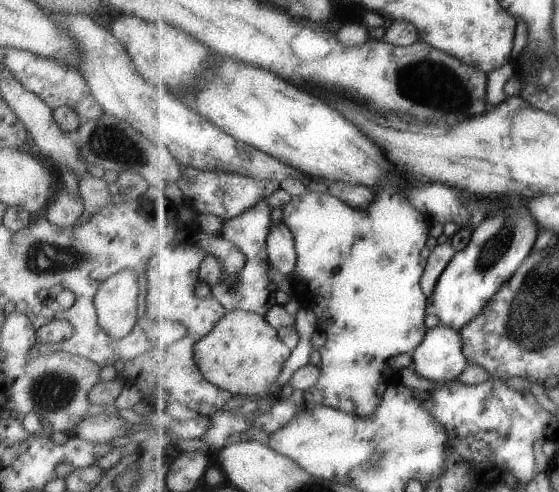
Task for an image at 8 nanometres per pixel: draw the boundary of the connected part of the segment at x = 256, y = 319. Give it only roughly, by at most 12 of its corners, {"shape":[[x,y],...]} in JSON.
{"shape":[[228,311],[196,344],[204,376],[268,396],[293,348],[261,314]]}

